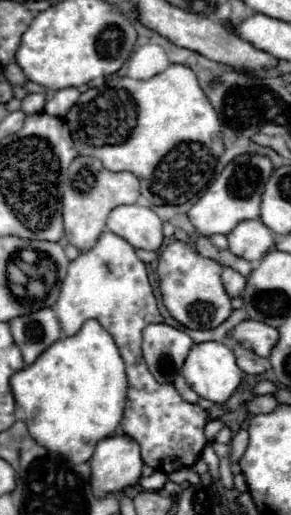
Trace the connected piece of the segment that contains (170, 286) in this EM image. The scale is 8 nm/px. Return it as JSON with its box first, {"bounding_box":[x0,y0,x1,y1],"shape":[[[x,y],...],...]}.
{"bounding_box":[158,241,232,329],"shape":[[[172,241],[158,257],[160,289],[166,309],[172,317],[188,329],[214,329],[224,323],[232,313],[230,297],[220,281],[222,265],[214,259],[202,257],[192,245]]]}

